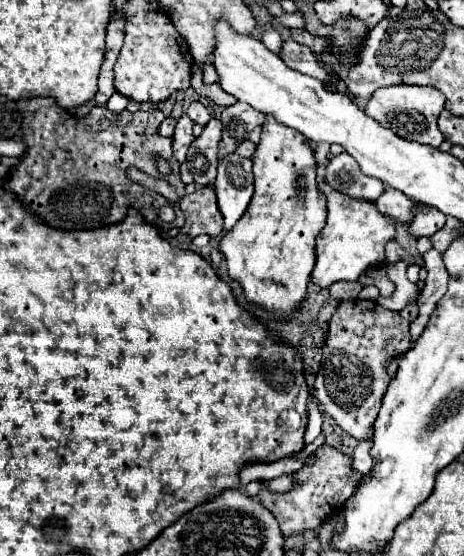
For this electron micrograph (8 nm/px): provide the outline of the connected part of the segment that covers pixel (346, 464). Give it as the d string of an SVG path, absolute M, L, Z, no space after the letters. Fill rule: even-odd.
M323 443L315 453L311 453L309 461L311 465L305 465L293 473L293 489L287 493L269 491L267 481L261 481L261 491L257 497L279 521L283 535L301 535L305 531L317 531L327 517L331 517L345 505L345 501L353 495L361 479L361 473L353 469L353 457L327 443Z

